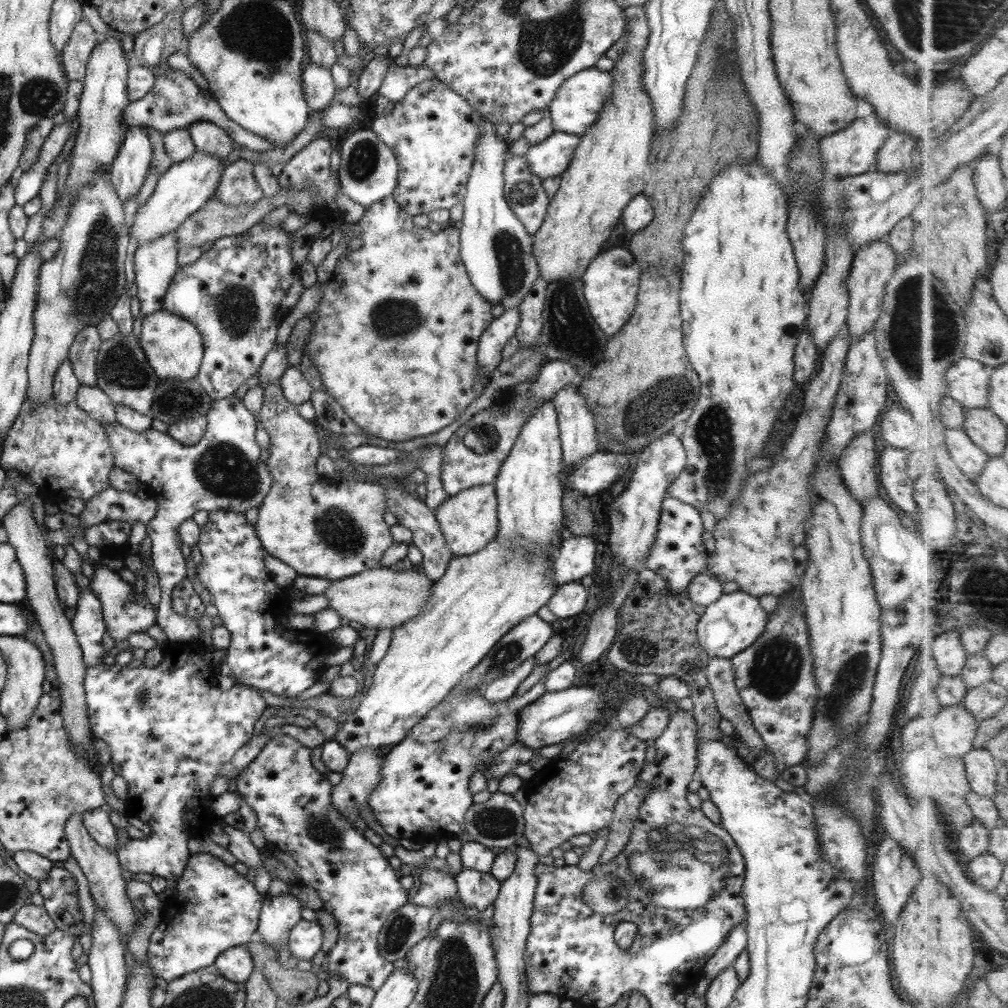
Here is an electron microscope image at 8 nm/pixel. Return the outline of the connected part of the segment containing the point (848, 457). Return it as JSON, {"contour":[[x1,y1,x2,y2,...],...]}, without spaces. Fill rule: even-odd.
{"contour":[[871,429,851,438,836,459,843,485,860,506,867,498,878,494,878,477,875,475,877,459]]}

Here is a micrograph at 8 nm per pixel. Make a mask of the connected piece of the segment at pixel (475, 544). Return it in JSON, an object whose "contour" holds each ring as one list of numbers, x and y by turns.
{"contour":[[493,484,473,486,448,497,434,511,435,521,443,536,444,546,453,557,474,555,485,547,498,532,496,520,496,495]]}

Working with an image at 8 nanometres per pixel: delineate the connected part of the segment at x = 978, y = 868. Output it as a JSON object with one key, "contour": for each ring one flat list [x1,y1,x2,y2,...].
{"contour":[[989,852,966,860,965,864,971,879,989,892,996,890,1004,875,1005,863]]}

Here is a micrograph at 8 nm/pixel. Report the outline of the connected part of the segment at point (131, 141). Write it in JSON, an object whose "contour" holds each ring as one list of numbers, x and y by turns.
{"contour":[[129,128,110,164,109,182,122,203,139,192,152,154,151,142,144,128]]}

